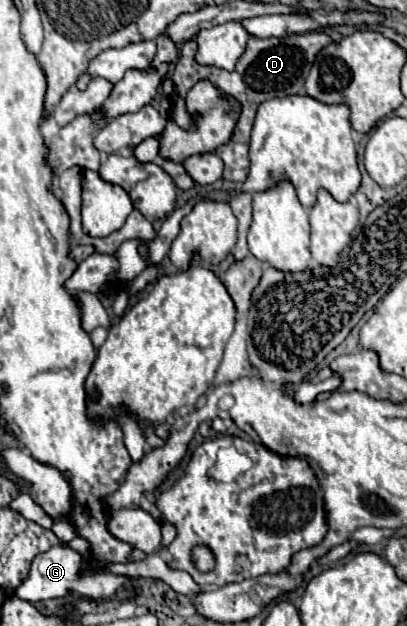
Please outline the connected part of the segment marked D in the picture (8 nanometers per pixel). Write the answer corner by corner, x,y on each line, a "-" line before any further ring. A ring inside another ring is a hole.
306,32
306,34
290,34
284,38
256,38
252,36
248,40
248,46
244,54
238,58
238,64
232,72
214,68
214,66
202,66
196,62
198,44
194,40
184,42
180,48
180,58
174,66
174,72
170,74
170,80
174,84
174,92
170,94
170,120
174,120
184,130
194,130
196,122
194,116
186,110
186,96
192,90
192,86
200,80
210,80
224,96
234,98
240,104
240,116
234,128
234,134
228,144
222,144
216,154
224,160
224,180
242,184
248,178
250,172
250,158
248,158
248,144
250,144
250,130
254,124
256,108
260,102
270,98
282,98
292,94
304,94
304,82
310,72
310,66
314,62
314,56
330,42
332,38
326,32

